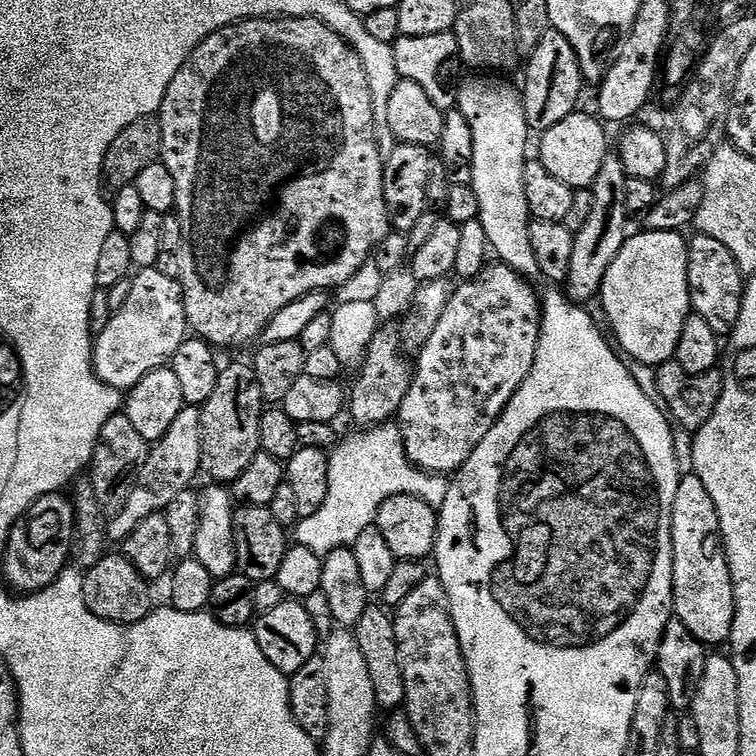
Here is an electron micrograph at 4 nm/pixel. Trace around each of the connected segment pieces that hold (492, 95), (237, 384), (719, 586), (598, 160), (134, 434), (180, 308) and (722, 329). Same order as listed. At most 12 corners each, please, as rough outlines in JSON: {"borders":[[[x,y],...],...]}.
{"borders":[[[460,85],[474,134],[470,187],[499,263],[540,276],[524,166],[521,89]],[[251,363],[221,371],[200,413],[203,475],[231,485],[260,451]],[[702,478],[672,511],[672,607],[700,644],[731,641],[736,599]],[[583,110],[539,137],[538,158],[573,190],[591,188],[610,154]],[[122,414],[102,426],[90,482],[102,514],[122,514],[150,442]],[[135,273],[94,340],[92,368],[121,394],[178,354],[184,287]],[[688,240],[692,312],[731,337],[746,287],[734,254]]]}

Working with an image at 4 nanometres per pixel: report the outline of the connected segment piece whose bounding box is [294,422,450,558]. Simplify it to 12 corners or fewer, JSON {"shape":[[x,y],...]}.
{"shape":[[395,423],[337,443],[322,510],[295,543],[351,548],[382,502],[437,510],[449,477],[414,467]]}

